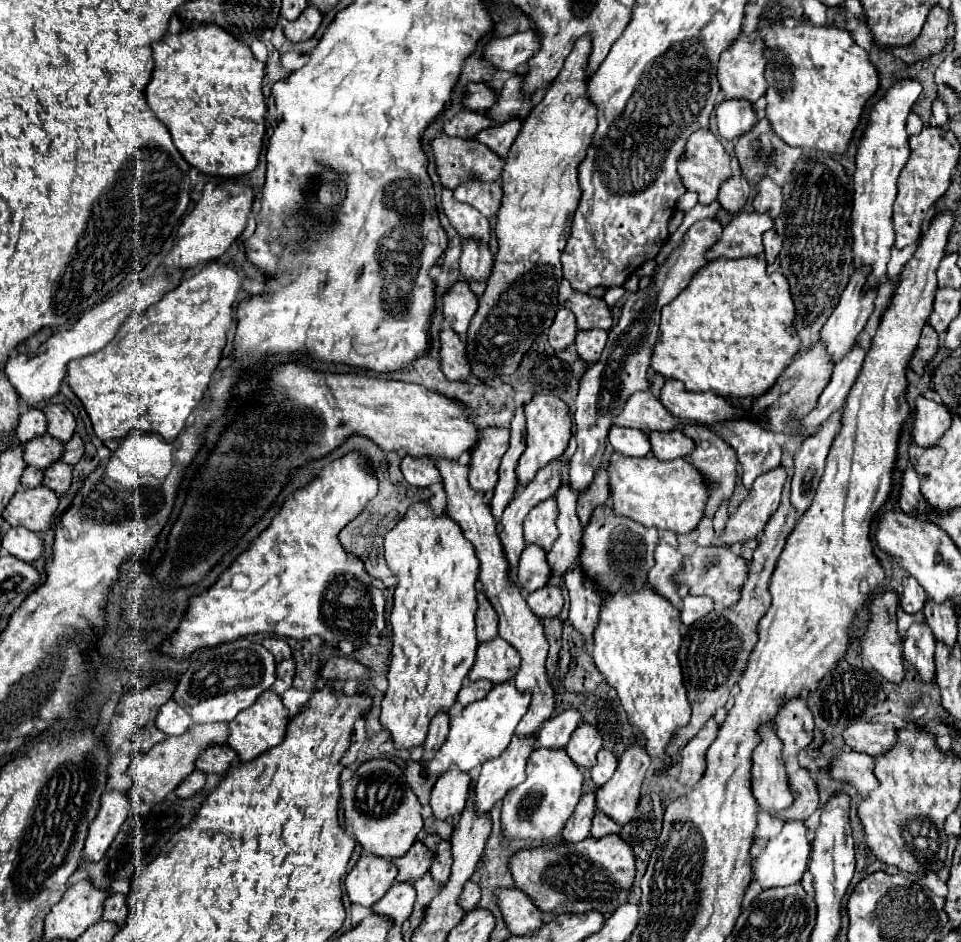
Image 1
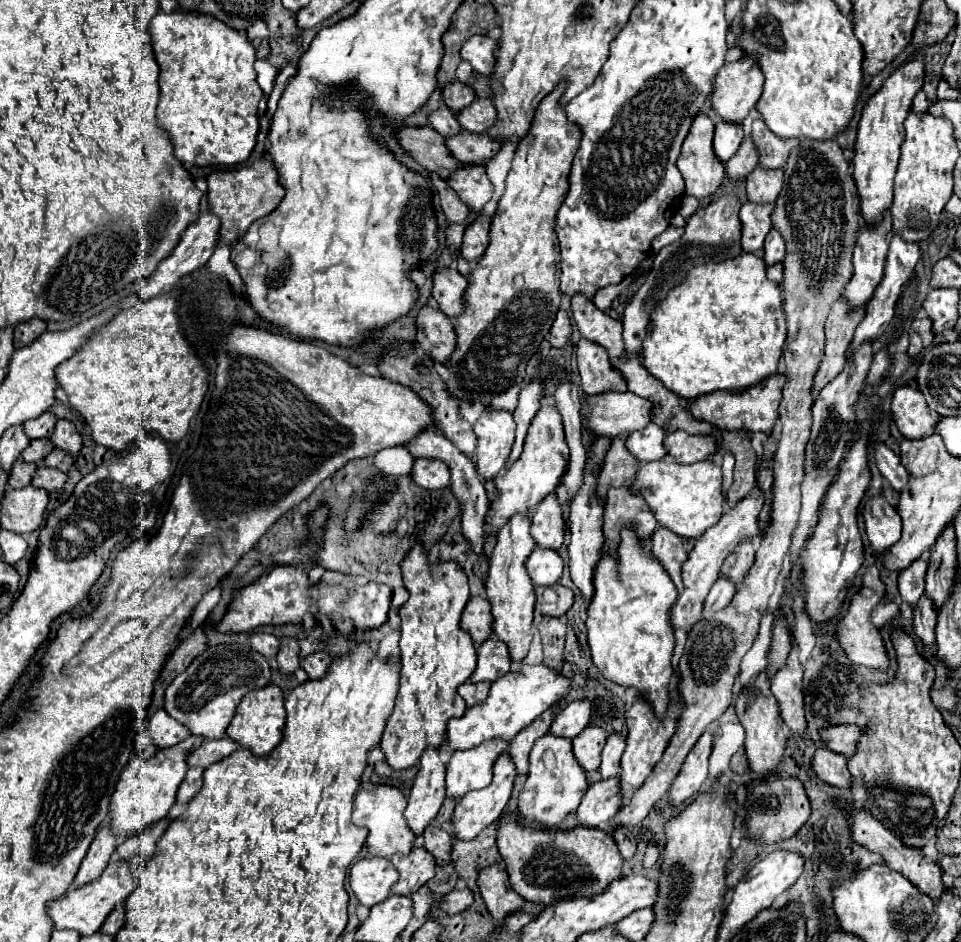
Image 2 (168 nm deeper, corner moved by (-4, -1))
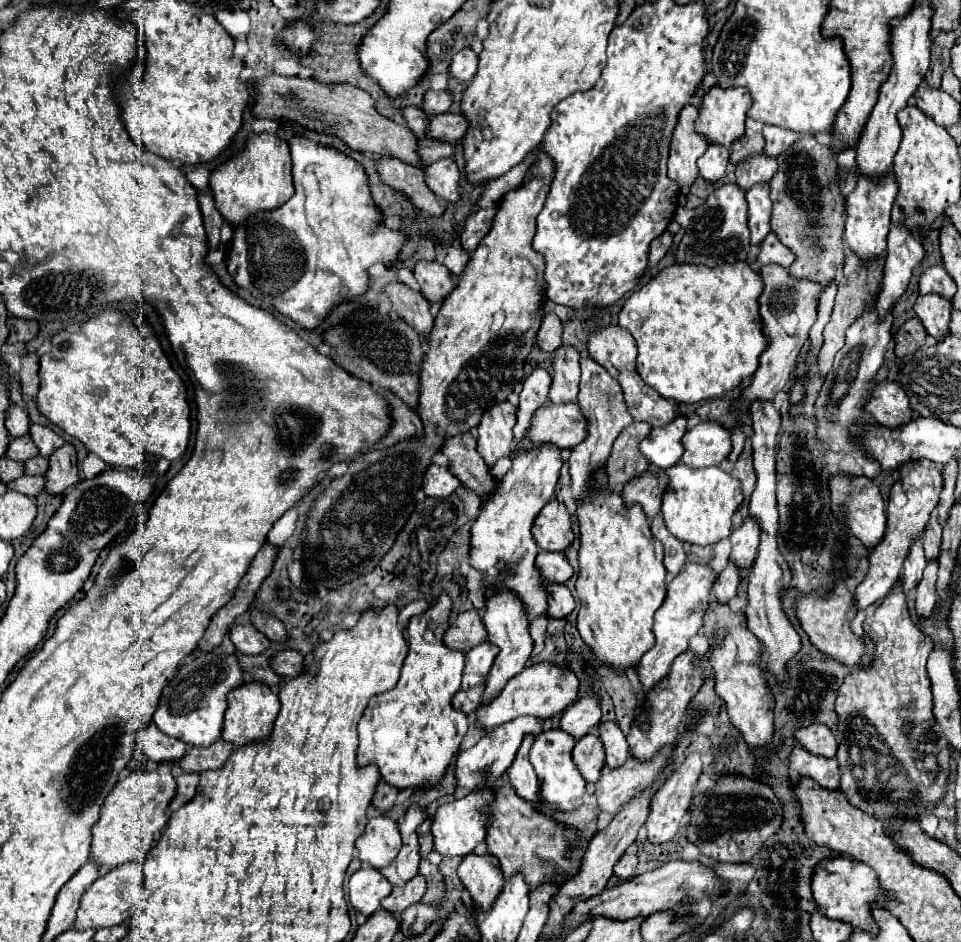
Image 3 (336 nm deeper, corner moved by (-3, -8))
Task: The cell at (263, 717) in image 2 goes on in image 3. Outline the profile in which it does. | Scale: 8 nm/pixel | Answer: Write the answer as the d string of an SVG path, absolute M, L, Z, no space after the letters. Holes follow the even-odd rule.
M249 681L237 687L229 697L227 697L227 711L225 711L225 723L223 723L223 739L233 743L235 747L243 747L247 743L261 743L263 739L267 741L271 737L277 713L281 709L279 697L259 681Z

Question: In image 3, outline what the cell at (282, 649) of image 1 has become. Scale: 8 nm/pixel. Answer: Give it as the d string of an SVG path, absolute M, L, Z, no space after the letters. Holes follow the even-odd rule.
M235 623L231 629L231 641L243 655L261 655L271 645L271 641L251 623Z

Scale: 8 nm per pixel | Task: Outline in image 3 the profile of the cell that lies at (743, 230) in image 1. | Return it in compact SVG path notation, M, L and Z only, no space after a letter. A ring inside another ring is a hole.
M753 187L747 191L749 203L749 231L751 231L751 245L761 245L761 241L771 233L771 199L769 187Z

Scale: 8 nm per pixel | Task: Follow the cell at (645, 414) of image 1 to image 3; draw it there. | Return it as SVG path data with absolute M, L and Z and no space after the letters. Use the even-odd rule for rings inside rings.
M577 403L545 405L535 413L535 419L533 419L533 423L529 427L529 433L525 435L523 443L519 443L519 447L523 447L525 443L535 443L535 445L539 445L539 443L555 443L559 449L573 449L585 437L587 437L587 419L583 417Z

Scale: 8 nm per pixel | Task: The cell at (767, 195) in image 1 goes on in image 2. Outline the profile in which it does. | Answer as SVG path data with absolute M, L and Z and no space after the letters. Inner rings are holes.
M756 166L754 172L746 178L746 194L748 200L764 204L774 202L782 188L782 170L768 170Z

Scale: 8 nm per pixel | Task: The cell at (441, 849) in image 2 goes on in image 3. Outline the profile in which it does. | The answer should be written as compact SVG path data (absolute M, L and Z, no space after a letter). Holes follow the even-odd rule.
M425 821L419 825L419 845L421 845L421 857L429 857L429 853L433 851L431 821Z

